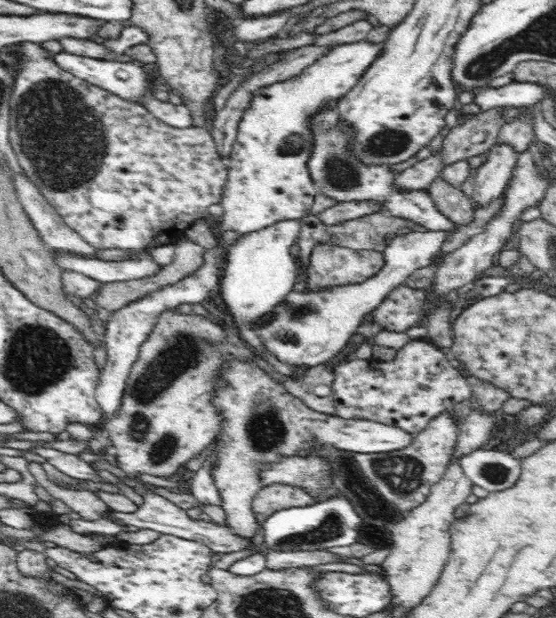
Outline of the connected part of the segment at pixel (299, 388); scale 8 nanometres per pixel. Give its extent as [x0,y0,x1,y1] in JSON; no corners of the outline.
[283,364,335,415]

